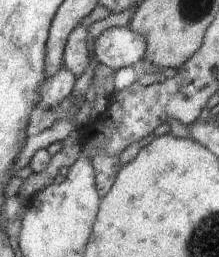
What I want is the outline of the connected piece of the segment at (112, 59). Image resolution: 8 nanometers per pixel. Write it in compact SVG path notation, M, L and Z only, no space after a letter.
M126 26L103 31L93 40L92 52L100 64L117 71L138 64L145 49L144 36Z

